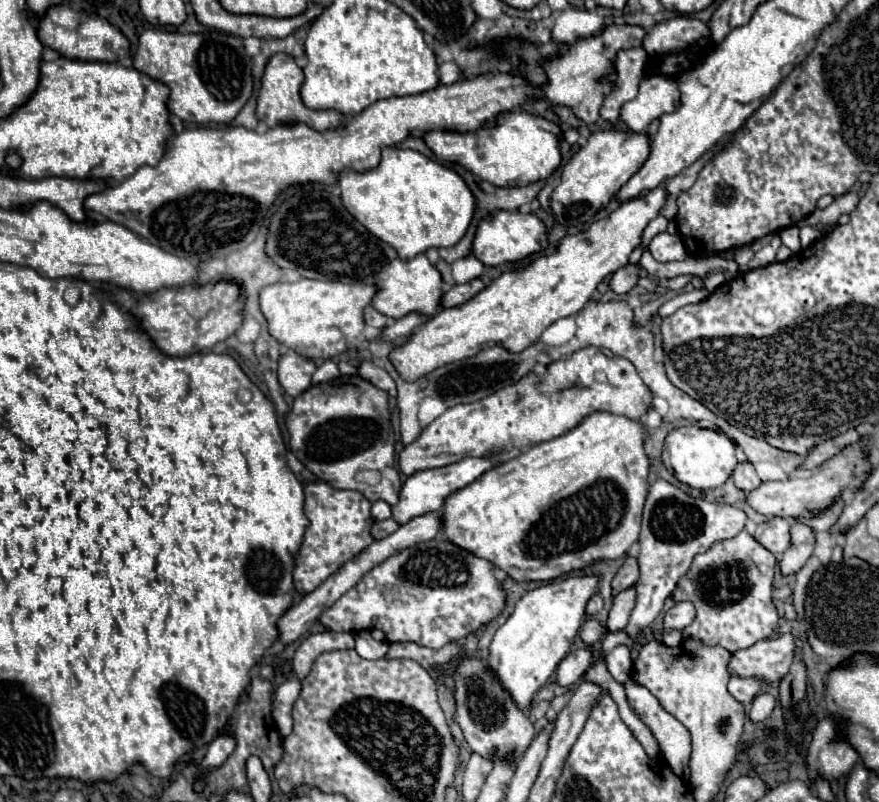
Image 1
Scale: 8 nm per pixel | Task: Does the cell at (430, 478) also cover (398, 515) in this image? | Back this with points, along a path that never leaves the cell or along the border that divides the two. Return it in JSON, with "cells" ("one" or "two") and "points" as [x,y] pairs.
{"cells":"one","points":[[418,481],[402,515]]}

